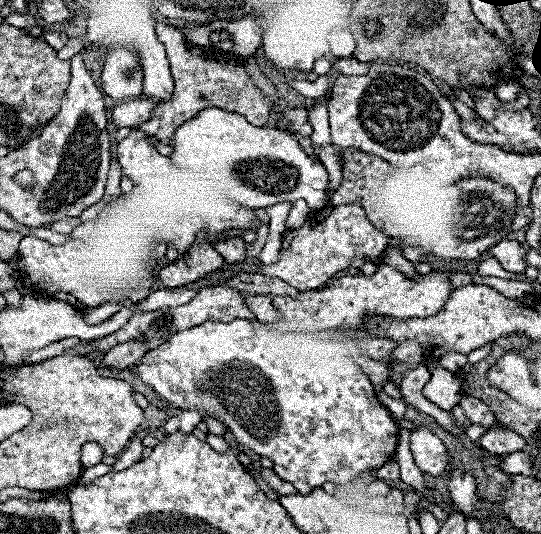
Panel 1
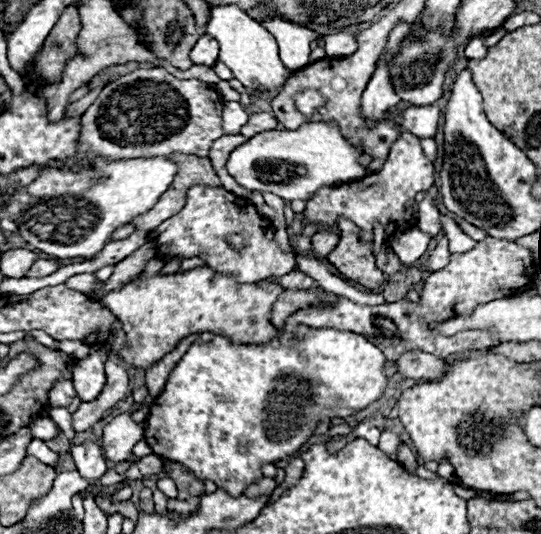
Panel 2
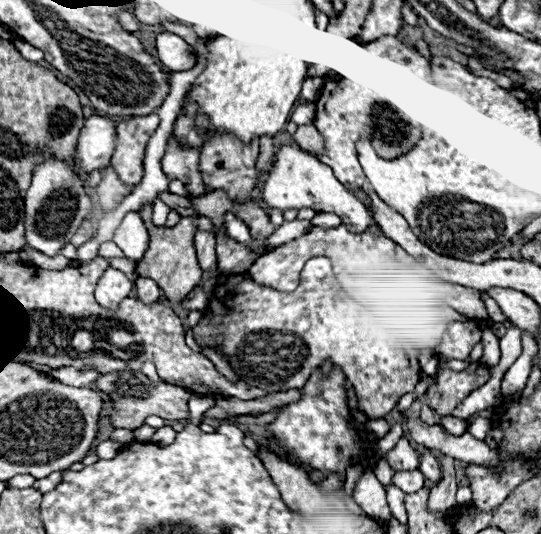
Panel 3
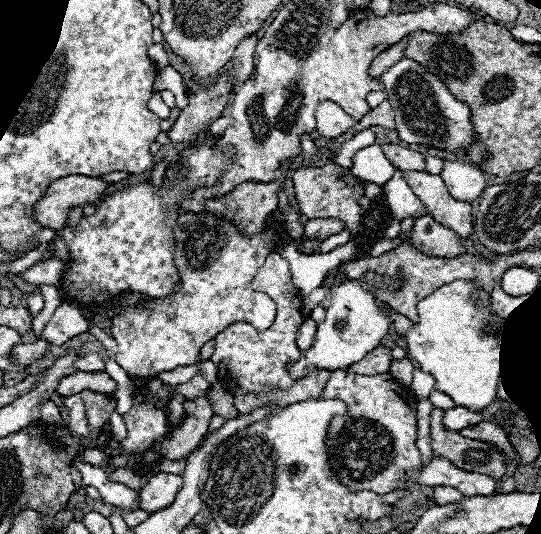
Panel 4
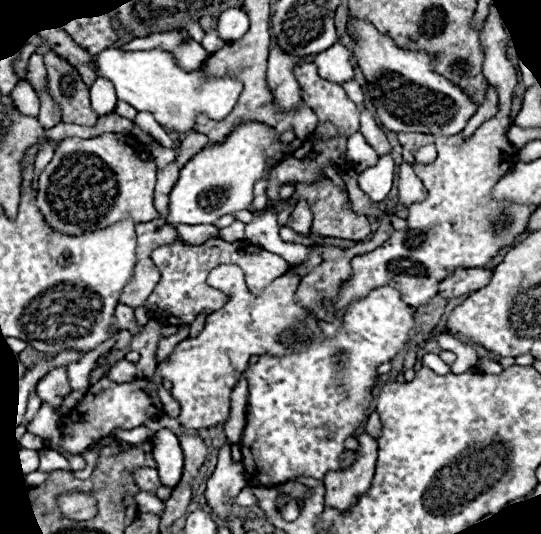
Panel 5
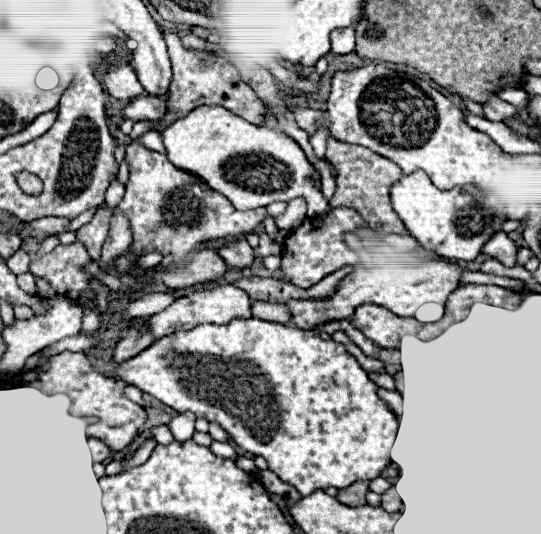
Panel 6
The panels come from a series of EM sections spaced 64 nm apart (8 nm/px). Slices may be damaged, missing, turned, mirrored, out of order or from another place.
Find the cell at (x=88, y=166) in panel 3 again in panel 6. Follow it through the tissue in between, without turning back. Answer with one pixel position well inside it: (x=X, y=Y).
(x=144, y=108)

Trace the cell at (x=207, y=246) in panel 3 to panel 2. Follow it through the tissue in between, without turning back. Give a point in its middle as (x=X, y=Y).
(x=321, y=243)

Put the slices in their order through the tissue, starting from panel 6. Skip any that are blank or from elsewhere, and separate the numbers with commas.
6, 1, 2, 5, 4, 3

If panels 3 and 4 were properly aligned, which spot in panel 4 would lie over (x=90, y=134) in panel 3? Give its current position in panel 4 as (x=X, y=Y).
(x=467, y=172)

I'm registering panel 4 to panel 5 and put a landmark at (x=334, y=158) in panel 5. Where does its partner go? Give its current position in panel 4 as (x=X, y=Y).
(x=374, y=194)

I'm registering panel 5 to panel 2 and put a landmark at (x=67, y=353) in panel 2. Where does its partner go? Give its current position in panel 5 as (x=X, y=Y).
(x=142, y=444)

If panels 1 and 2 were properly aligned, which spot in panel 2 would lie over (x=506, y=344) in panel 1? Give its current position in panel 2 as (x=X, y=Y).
(x=26, y=335)

